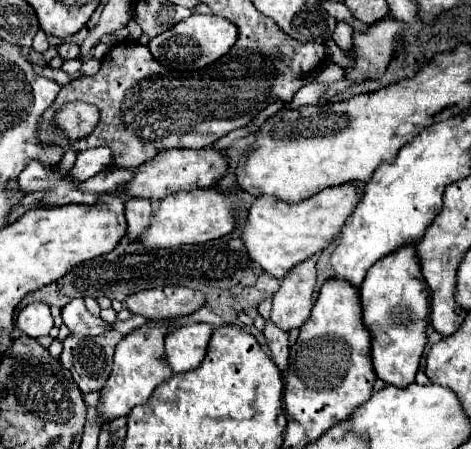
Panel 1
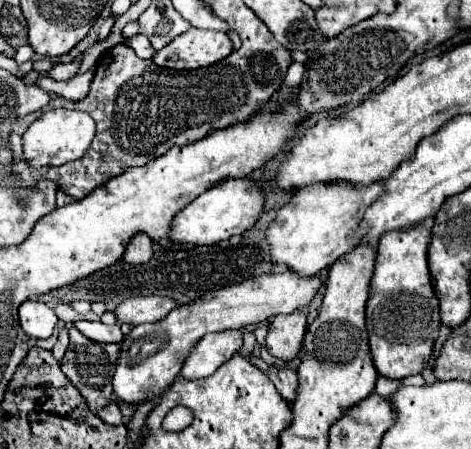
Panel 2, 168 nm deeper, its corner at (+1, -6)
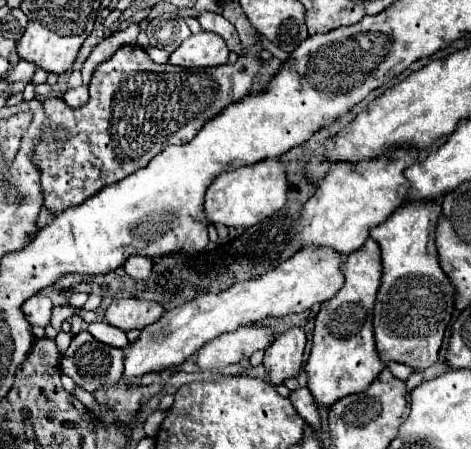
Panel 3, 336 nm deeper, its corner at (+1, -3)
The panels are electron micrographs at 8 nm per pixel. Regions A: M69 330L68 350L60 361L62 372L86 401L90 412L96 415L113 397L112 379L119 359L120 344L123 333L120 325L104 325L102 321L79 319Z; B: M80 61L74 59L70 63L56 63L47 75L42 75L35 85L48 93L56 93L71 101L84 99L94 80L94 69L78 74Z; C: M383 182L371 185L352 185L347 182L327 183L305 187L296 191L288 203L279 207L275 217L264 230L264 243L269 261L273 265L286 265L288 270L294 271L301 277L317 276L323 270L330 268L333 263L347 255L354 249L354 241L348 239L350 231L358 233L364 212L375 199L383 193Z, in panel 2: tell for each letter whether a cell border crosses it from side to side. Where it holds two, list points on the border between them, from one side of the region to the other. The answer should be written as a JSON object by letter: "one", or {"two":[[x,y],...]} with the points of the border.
{"A":{"two":[[73,327],[81,334],[97,342],[115,342],[118,344]]},"B":{"two":[[77,74],[66,80],[55,80],[45,75]]},"C":"one"}

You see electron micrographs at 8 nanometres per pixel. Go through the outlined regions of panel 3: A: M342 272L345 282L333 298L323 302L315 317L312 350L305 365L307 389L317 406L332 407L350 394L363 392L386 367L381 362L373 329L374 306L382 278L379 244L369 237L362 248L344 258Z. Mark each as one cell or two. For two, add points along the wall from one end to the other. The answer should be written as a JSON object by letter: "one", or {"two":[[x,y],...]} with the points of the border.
{"A":"one"}

